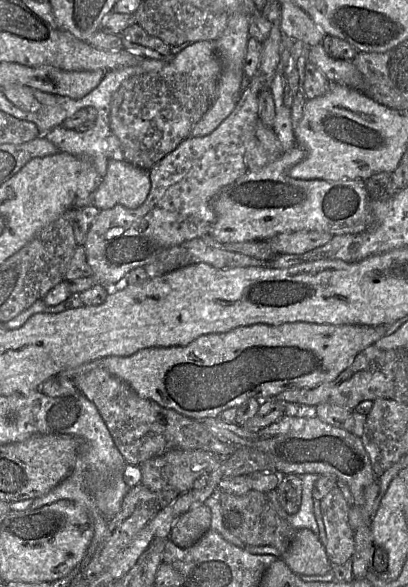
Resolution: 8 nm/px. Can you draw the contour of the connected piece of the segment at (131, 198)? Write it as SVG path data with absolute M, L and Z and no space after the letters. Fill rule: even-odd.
M109 160L107 172L92 195L91 205L106 210L120 204L138 208L150 191L149 171L126 161Z

